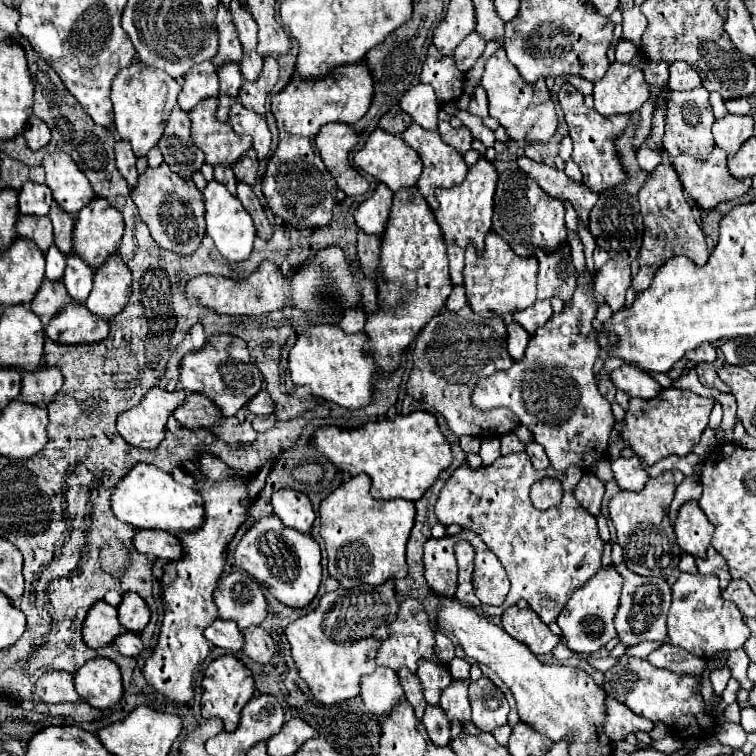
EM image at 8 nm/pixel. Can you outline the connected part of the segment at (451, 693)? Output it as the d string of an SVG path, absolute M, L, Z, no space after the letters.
M455 680L449 684L449 688L441 694L441 710L447 714L449 722L457 720L463 726L465 734L477 734L473 722L471 722L471 710L469 710L469 700L467 700L467 688L469 680Z

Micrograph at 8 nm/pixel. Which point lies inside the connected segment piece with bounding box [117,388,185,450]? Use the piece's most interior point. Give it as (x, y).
(144, 427)

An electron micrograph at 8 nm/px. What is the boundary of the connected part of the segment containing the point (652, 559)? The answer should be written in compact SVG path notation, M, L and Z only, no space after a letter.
M665 472L657 478L651 478L639 494L617 492L609 504L609 516L617 530L617 542L623 548L623 562L629 570L641 576L665 578L669 584L679 578L679 560L681 548L675 540L675 532L669 520L669 506L675 494L673 474Z

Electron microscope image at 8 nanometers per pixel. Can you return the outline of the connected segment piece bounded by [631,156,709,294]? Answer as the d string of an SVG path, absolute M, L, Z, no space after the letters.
M665 156L659 162L659 166L651 172L647 182L639 190L637 198L641 206L645 232L643 232L643 246L639 250L639 272L631 284L635 294L647 290L649 284L653 282L655 270L673 256L687 256L697 266L705 266L705 262L709 260L709 248L705 244L705 234L699 228L697 220L693 218L691 204L683 194L683 186L675 174L673 164Z

